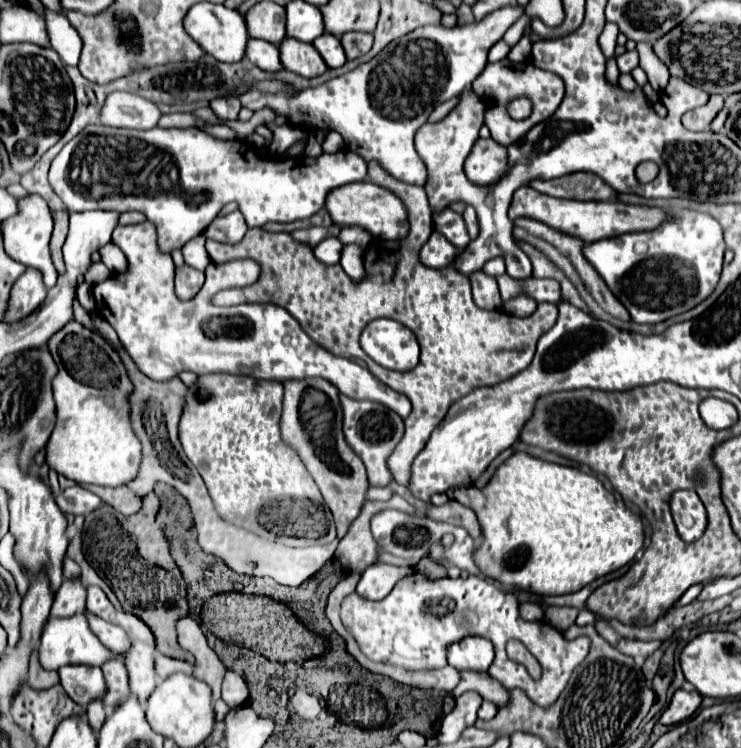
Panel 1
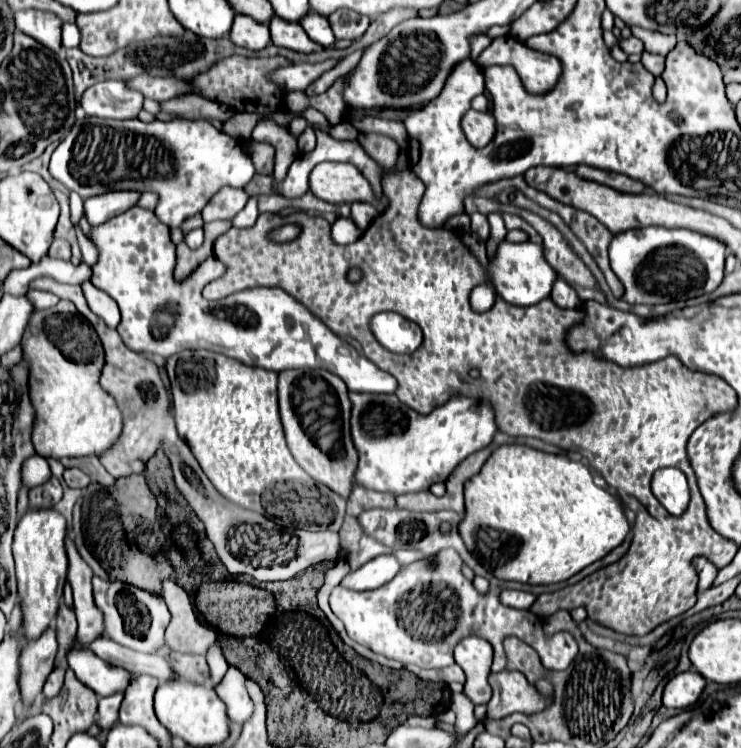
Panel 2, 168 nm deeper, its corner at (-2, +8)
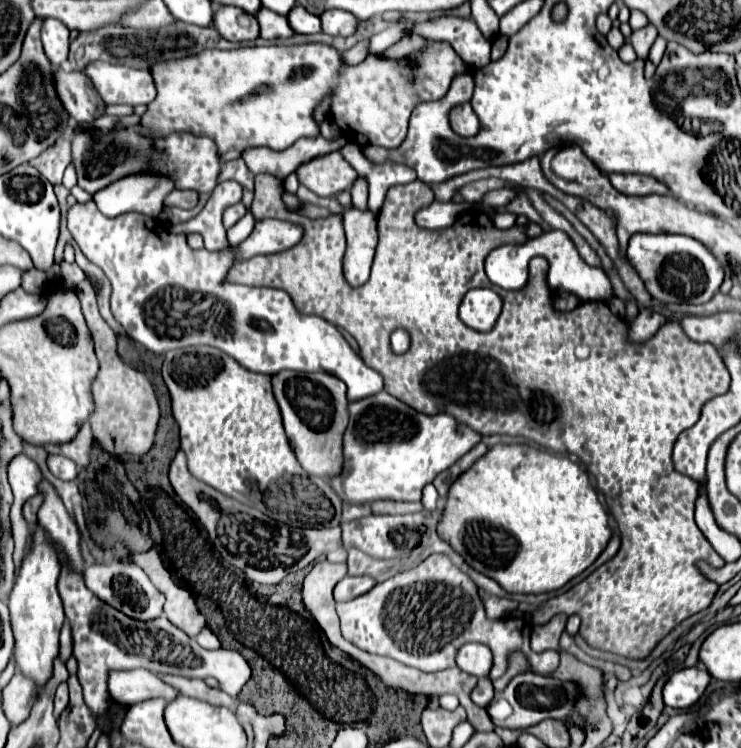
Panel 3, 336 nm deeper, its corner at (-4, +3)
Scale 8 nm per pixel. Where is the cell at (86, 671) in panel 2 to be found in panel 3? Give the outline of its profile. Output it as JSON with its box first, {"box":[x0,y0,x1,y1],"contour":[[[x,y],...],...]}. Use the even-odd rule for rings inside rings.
{"box":[108,670,178,706],"contour":[[[112,670],[108,674],[108,690],[112,700],[122,706],[132,706],[148,698],[166,698],[172,700],[178,692],[172,686],[166,686],[156,674],[148,670]]]}

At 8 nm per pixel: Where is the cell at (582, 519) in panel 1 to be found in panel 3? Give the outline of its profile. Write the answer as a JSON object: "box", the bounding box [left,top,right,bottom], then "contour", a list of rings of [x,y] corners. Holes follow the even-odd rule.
{"box":[438,444,612,594],"contour":[[[496,444],[450,486],[438,534],[474,570],[500,582],[506,592],[540,594],[562,588],[594,564],[612,538],[612,526],[588,474],[578,464],[522,444]]]}

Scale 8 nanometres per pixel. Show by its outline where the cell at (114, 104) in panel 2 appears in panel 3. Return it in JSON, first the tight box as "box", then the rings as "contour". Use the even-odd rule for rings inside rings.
{"box":[56,72,106,122],"contour":[[[56,72],[56,90],[64,108],[76,122],[94,122],[106,110],[106,102],[96,94],[90,78],[80,72]]]}

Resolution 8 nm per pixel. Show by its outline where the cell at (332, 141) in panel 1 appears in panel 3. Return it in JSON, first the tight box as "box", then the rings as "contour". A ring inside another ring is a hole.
{"box":[380,36,426,58],"contour":[[[404,36],[400,42],[396,42],[394,46],[390,46],[388,50],[384,50],[380,54],[380,58],[400,58],[400,56],[408,56],[416,50],[420,50],[426,44],[424,38],[420,36]]]}

